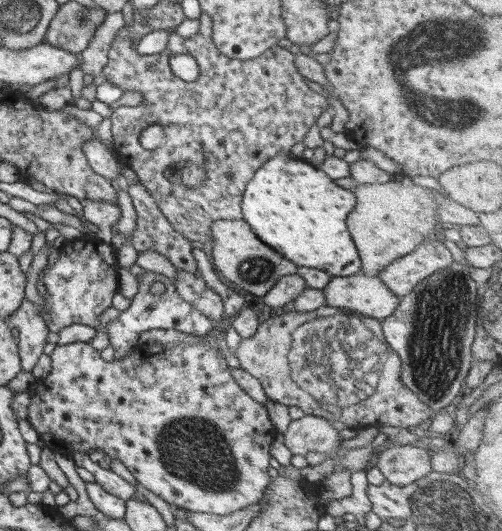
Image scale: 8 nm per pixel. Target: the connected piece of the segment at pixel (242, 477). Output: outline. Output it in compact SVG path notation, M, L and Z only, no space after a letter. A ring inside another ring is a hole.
M191 248L191 254L195 259L197 270L200 272L200 277L205 284L219 295L223 305L223 316L217 322L211 322L211 327L205 334L195 336L197 341L193 343L184 343L177 341L177 343L158 343L153 344L135 344L135 347L129 354L112 361L104 361L96 349L93 349L87 342L75 342L65 345L56 345L49 355L51 370L46 377L34 378L26 391L29 395L29 405L27 405L26 420L29 425L36 431L37 435L43 442L44 447L51 450L53 453L57 452L64 455L71 455L73 453L88 454L94 449L99 449L110 459L117 459L119 463L125 466L125 469L135 478L135 482L143 489L150 491L158 499L161 499L169 506L177 507L183 511L193 511L201 513L210 513L213 515L229 515L235 511L253 506L258 503L264 496L264 488L269 483L270 477L267 475L267 467L270 458L270 445L273 441L277 431L273 424L269 421L264 404L257 403L251 399L240 387L237 382L231 377L229 367L223 358L223 354L217 347L217 337L219 333L227 337L231 333L226 328L224 323L227 317L235 316L242 308L244 298L235 293L231 288L222 283L222 280L217 278L217 273L212 268L202 249Z

